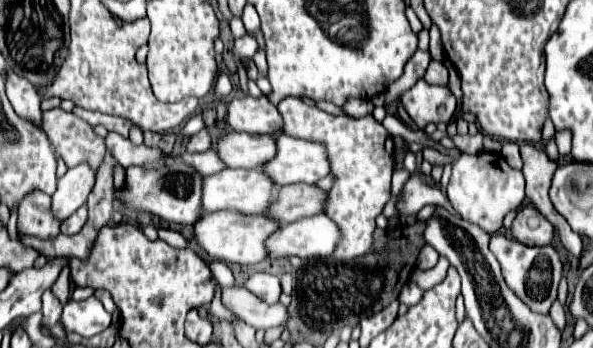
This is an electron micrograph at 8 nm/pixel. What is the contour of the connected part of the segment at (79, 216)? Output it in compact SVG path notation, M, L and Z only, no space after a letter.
M82 206L74 216L66 218L66 220L62 222L62 234L64 234L64 232L66 232L68 236L78 234L78 230L82 230L82 226L86 224L86 220L88 220L88 208Z

